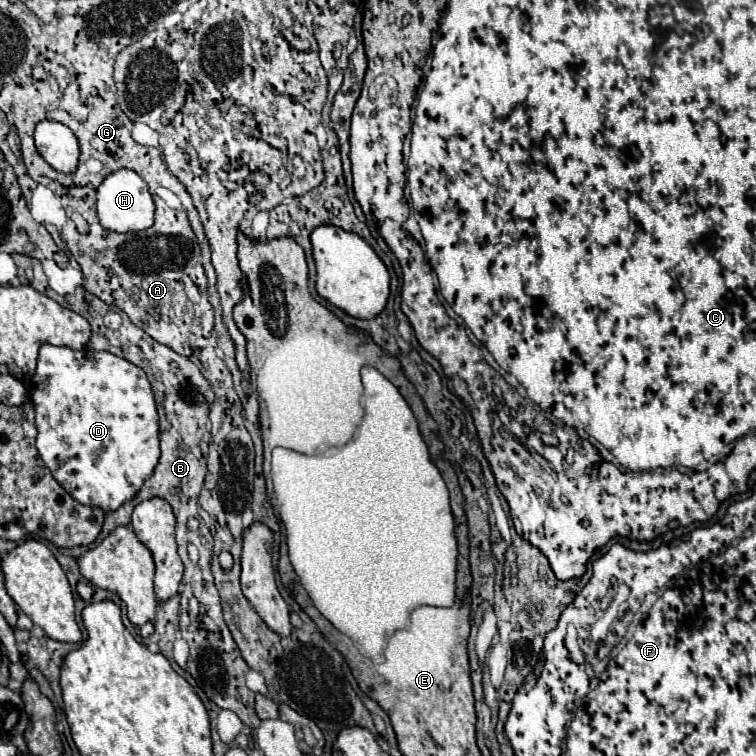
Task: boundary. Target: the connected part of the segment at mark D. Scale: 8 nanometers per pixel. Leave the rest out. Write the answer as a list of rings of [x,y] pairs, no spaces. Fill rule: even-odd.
[[[42,345],[30,395],[36,409],[36,449],[54,479],[78,503],[114,511],[140,491],[160,457],[156,403],[142,369],[106,351],[72,351],[68,347]]]

